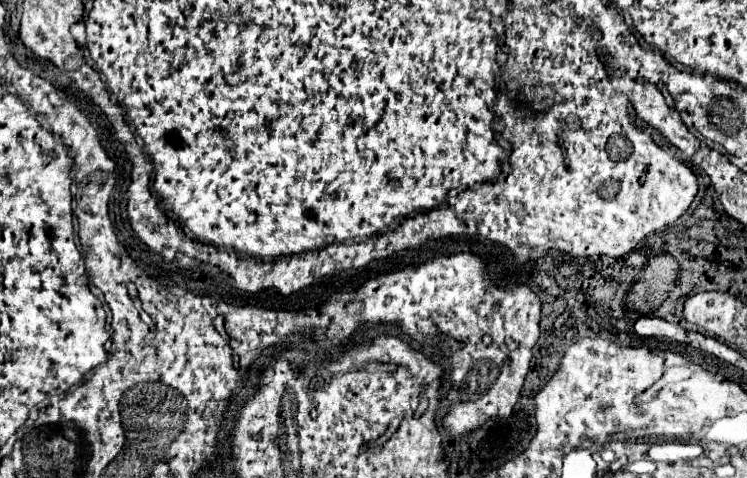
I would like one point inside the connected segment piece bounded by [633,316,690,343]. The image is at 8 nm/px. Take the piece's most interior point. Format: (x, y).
(645, 326)

